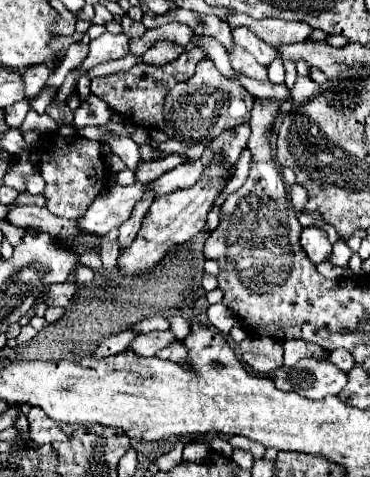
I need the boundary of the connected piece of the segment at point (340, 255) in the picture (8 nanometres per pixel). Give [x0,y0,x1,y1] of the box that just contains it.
[330,241,352,267]

